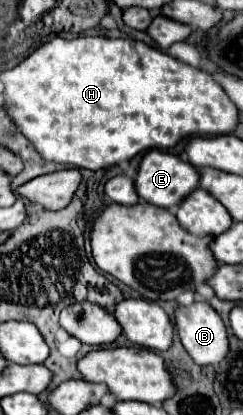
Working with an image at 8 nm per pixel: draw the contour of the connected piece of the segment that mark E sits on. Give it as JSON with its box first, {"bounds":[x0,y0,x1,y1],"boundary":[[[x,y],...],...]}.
{"bounds":[135,149,199,207],"boundary":[[[151,149],[143,155],[143,159],[139,163],[135,189],[143,201],[153,203],[157,207],[171,207],[171,205],[177,205],[179,199],[183,199],[183,195],[187,195],[187,191],[193,191],[197,187],[197,183],[199,183],[199,173],[191,163],[183,163],[177,155],[171,155],[167,151]]]}

